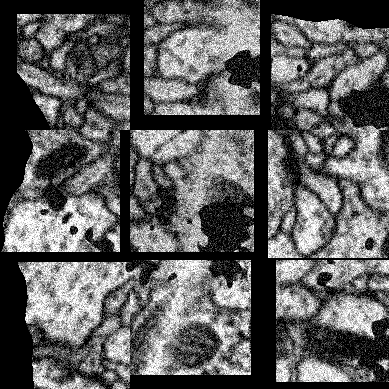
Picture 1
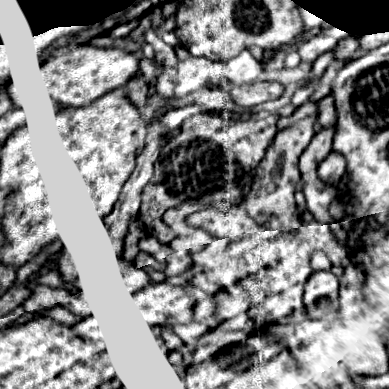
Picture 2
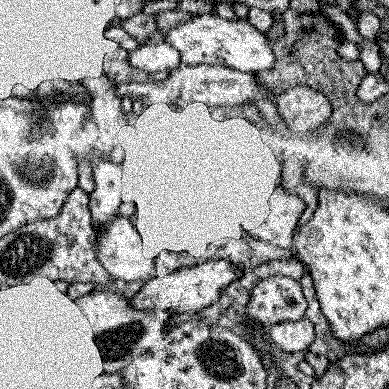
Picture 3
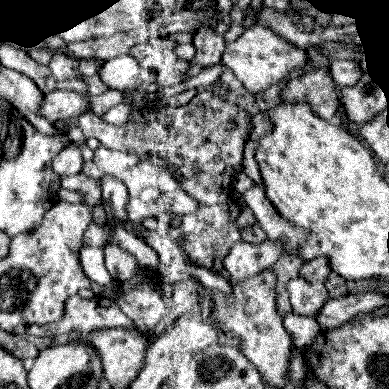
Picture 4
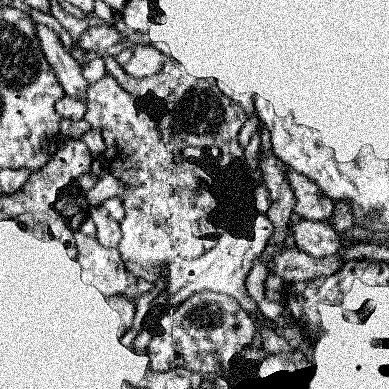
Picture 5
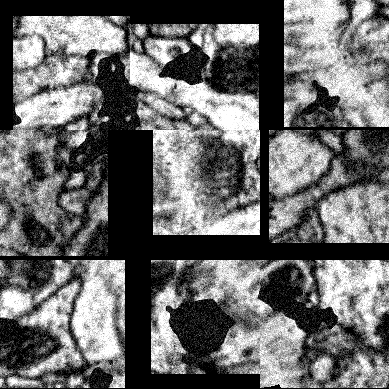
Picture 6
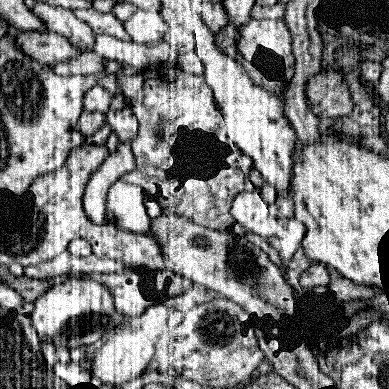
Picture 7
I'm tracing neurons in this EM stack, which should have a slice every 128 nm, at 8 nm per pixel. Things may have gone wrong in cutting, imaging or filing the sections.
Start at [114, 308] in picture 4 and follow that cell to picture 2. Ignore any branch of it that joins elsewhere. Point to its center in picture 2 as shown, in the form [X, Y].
[314, 342]

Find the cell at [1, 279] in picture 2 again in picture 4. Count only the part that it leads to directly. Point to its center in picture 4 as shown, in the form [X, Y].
[318, 269]

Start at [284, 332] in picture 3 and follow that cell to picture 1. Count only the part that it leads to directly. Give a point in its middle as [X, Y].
[127, 346]

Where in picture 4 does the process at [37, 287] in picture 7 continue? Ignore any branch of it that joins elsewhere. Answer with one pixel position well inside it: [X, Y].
[9, 342]

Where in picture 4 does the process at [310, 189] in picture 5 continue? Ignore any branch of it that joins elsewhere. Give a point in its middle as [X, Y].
[276, 229]

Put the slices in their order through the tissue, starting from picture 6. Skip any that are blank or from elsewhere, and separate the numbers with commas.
6, 3, 1, 7, 4, 5, 2

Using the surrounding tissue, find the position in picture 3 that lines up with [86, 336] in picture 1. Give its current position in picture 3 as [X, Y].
[337, 309]

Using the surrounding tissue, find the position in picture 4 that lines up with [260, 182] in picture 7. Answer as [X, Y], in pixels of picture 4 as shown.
[241, 193]

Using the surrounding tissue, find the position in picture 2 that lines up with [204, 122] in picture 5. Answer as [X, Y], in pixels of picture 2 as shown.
[187, 180]

